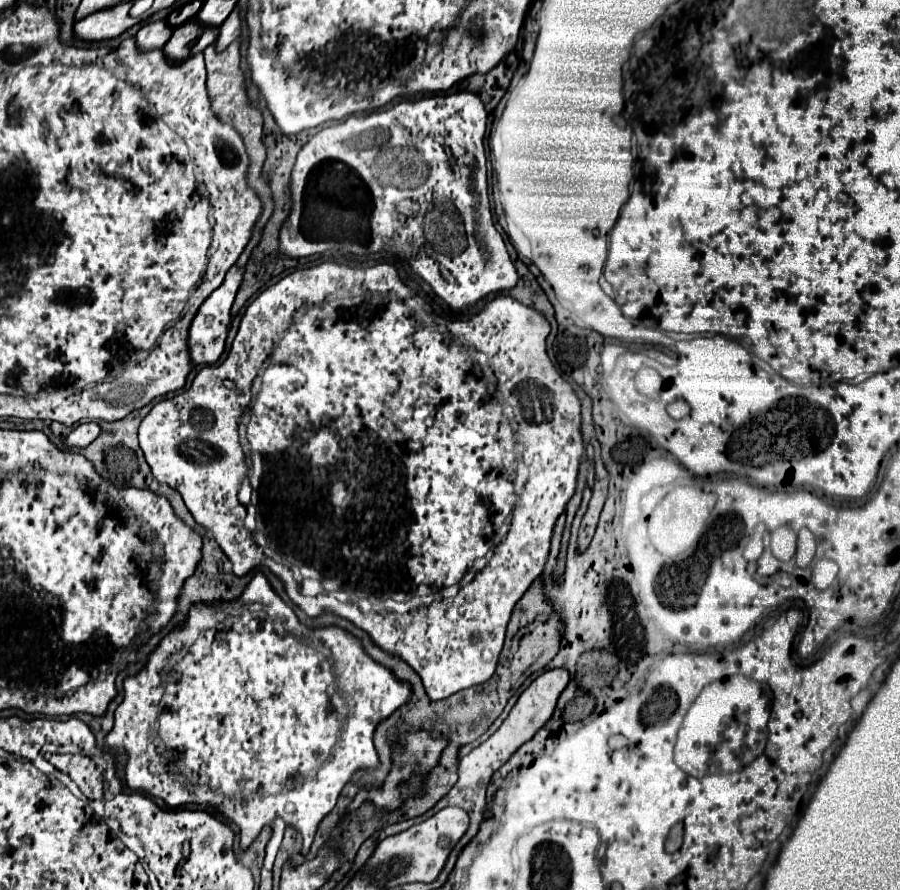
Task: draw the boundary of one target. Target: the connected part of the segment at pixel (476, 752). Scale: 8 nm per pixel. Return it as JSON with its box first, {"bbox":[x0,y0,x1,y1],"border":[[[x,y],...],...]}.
{"bbox":[377,669,571,847],"border":[[[549,669],[549,671],[541,673],[541,675],[521,693],[521,697],[517,699],[515,707],[511,709],[511,713],[509,713],[509,717],[503,721],[503,725],[501,725],[485,743],[481,743],[479,747],[475,747],[471,753],[467,753],[467,755],[461,759],[461,763],[459,763],[459,781],[457,781],[455,787],[439,801],[439,805],[435,805],[433,809],[429,809],[427,813],[423,813],[423,815],[419,815],[419,817],[415,817],[415,819],[399,821],[399,823],[395,823],[395,825],[391,825],[391,827],[385,827],[385,829],[381,829],[377,835],[379,835],[379,837],[385,837],[385,835],[381,835],[381,833],[395,835],[395,833],[399,833],[399,831],[409,829],[409,827],[415,825],[415,823],[421,823],[421,821],[433,817],[437,811],[441,811],[441,809],[447,807],[447,805],[457,805],[457,807],[465,809],[465,811],[469,813],[469,817],[471,817],[469,831],[467,831],[465,837],[459,841],[459,847],[465,847],[465,845],[477,835],[479,825],[481,825],[481,821],[483,821],[483,813],[485,813],[485,789],[487,789],[487,785],[489,785],[489,781],[491,781],[491,775],[493,775],[503,763],[507,763],[509,757],[511,757],[525,741],[529,741],[529,739],[551,719],[551,715],[553,715],[553,711],[555,711],[555,705],[557,705],[557,699],[559,699],[559,695],[563,693],[563,689],[569,685],[569,679],[571,679],[571,677],[569,677],[569,671],[567,671],[567,669]]]}

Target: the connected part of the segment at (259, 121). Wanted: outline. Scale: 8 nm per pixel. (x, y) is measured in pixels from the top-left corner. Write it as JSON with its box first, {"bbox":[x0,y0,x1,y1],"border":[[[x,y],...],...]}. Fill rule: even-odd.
{"bbox":[203,41,265,169],"border":[[[233,41],[225,51],[217,51],[215,43],[209,45],[203,53],[205,53],[205,65],[207,65],[207,91],[211,97],[211,105],[215,115],[223,121],[223,123],[231,123],[239,135],[243,137],[243,141],[247,143],[247,151],[249,151],[249,159],[253,159],[253,167],[251,169],[261,169],[265,163],[265,145],[261,141],[261,129],[263,129],[263,115],[261,111],[249,103],[247,99],[247,89],[245,89],[245,75],[241,71],[241,41]]]}

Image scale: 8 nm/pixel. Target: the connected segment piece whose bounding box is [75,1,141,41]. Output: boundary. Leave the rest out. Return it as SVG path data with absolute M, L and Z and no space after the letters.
M123 3L123 5L113 5L111 9L95 11L87 15L85 19L75 23L75 35L85 41L103 41L103 39L113 39L125 33L129 27L141 21L141 17L131 17L129 9L133 3Z

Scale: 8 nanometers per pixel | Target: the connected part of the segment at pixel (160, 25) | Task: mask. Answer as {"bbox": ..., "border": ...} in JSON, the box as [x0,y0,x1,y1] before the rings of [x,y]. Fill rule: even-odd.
{"bbox":[137,21,173,51],"border":[[[153,21],[143,25],[137,31],[137,45],[143,51],[151,51],[157,47],[163,47],[173,33],[173,27],[167,21]]]}

